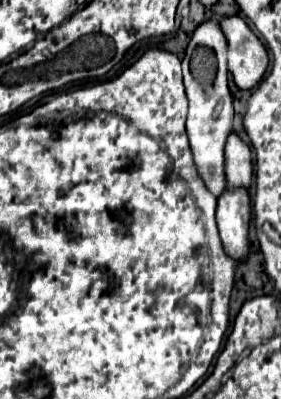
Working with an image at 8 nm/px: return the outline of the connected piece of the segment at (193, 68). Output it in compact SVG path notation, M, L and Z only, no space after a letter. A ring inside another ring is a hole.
M203 20L185 50L183 56L183 78L189 98L189 116L187 116L187 134L193 150L195 164L207 188L219 196L225 188L223 172L223 146L233 126L233 100L227 86L227 48L225 34L221 32L215 20Z

